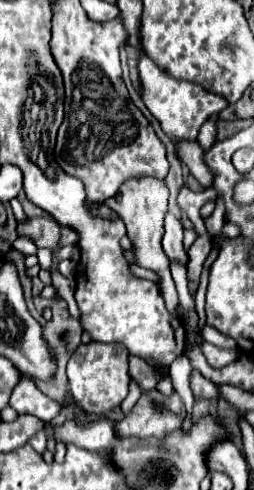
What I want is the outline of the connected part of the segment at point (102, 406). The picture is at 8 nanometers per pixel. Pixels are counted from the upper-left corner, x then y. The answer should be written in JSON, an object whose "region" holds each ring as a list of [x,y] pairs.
{"region":[[[90,341],[88,345],[78,345],[68,361],[68,387],[76,405],[92,417],[102,417],[118,407],[126,399],[132,381],[128,373],[128,355],[128,349],[120,343]]]}

